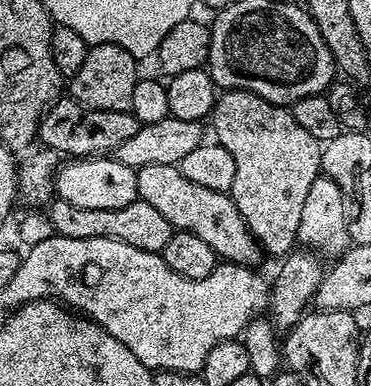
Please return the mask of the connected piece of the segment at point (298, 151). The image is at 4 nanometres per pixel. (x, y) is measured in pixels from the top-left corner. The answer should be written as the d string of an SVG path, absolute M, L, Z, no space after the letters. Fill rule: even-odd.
M222 90L213 104L211 124L216 142L221 144L231 157L235 157L235 181L231 192L235 205L249 226L250 233L257 238L266 256L284 257L294 250L299 233L299 217L303 214L303 201L311 189L311 181L321 174L322 144L299 121L295 121L292 110L280 103L268 103L250 91Z

